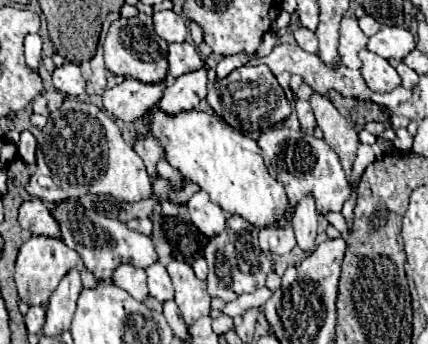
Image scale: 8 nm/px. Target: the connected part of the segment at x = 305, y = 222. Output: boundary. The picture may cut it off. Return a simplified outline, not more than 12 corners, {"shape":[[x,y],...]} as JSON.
{"shape":[[314,199],[296,205],[292,229],[298,247],[314,249],[318,213]]}

